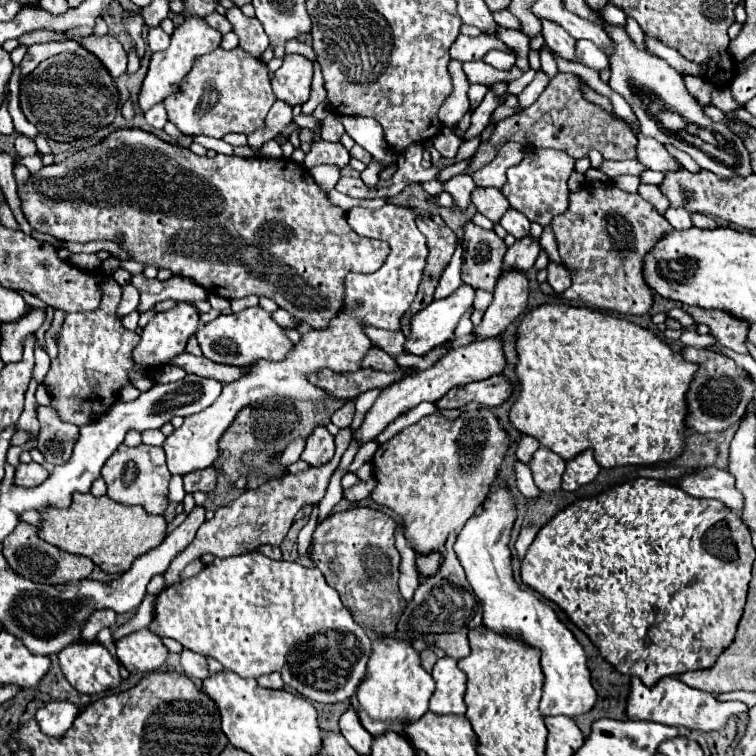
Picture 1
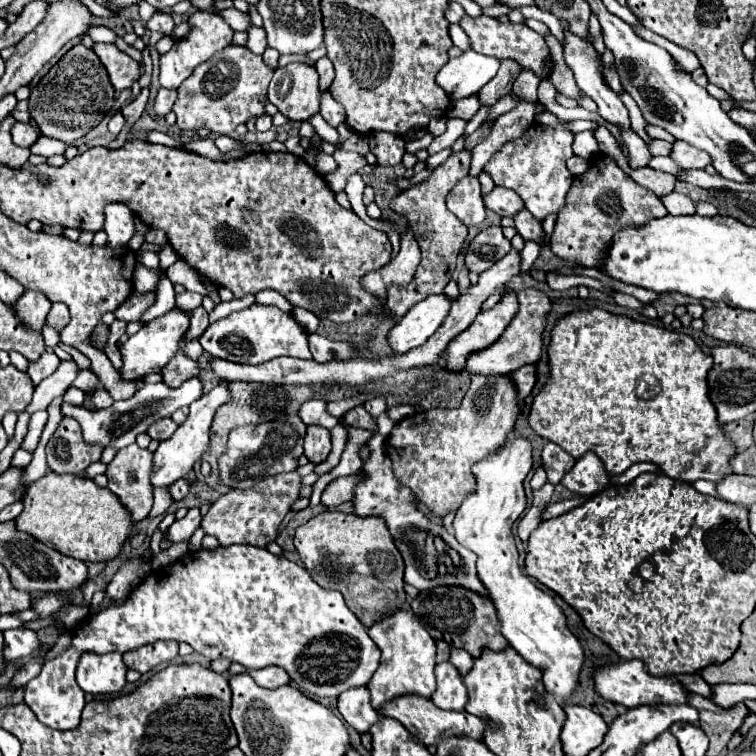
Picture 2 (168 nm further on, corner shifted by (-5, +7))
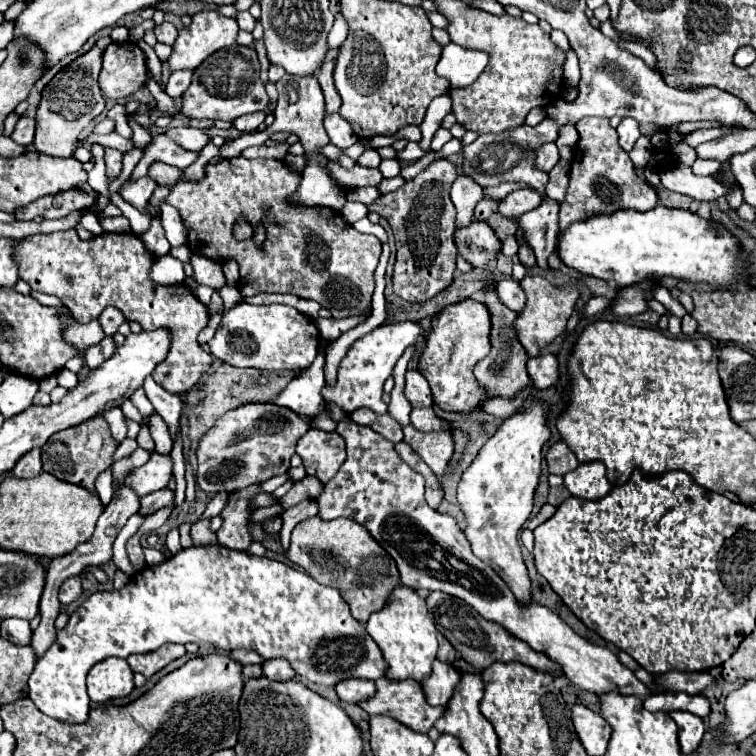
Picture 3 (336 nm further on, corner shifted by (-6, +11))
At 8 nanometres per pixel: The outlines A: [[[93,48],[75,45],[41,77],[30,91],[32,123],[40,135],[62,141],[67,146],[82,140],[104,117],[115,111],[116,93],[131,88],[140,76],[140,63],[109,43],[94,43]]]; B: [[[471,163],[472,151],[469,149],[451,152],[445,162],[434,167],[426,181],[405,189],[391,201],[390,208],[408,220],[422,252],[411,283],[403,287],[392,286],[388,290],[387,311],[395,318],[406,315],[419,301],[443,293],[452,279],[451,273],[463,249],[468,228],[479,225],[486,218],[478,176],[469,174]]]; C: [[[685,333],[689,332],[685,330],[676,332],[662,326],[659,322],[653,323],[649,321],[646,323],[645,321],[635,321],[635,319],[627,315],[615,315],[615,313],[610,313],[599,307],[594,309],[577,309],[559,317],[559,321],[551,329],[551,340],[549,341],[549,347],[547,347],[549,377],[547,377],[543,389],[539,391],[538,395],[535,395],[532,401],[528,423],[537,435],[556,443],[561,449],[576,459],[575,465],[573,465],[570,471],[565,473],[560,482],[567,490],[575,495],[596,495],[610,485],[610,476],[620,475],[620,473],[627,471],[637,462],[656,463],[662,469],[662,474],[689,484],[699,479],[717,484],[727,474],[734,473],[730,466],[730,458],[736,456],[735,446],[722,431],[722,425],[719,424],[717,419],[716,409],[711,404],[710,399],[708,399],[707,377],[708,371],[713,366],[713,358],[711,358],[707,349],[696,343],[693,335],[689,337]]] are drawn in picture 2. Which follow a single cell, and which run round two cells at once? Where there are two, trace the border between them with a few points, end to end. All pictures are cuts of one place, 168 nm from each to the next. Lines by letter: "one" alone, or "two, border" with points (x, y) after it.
A: two, border (93, 48), (92, 50), (106, 70), (111, 85), (116, 92)
B: two, border (469, 176), (465, 175), (445, 195), (445, 205), (467, 228)
C: two, border (576, 460), (587, 450), (593, 451), (604, 465), (609, 476)

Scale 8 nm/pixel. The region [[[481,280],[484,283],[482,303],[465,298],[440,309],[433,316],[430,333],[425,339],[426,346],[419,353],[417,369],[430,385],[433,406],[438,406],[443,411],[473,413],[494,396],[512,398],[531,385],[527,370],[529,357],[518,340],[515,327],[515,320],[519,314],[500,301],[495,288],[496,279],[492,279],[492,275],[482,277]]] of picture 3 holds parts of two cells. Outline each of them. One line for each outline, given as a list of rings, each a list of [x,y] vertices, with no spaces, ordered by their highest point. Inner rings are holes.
[[[492,275],[482,277],[484,283],[484,297],[481,304],[486,306],[488,314],[490,314],[490,343],[491,349],[488,355],[481,359],[474,368],[474,376],[478,384],[492,392],[494,396],[502,398],[512,398],[521,393],[525,387],[531,385],[531,380],[527,370],[528,354],[521,346],[517,337],[517,329],[515,320],[518,318],[518,313],[512,311],[509,307],[500,301],[496,293],[496,279],[492,279]]]
[[[472,298],[446,305],[435,313],[425,347],[419,353],[418,371],[428,381],[433,406],[452,413],[473,413],[482,408],[494,394],[478,384],[474,368],[491,349],[490,314],[486,306]]]

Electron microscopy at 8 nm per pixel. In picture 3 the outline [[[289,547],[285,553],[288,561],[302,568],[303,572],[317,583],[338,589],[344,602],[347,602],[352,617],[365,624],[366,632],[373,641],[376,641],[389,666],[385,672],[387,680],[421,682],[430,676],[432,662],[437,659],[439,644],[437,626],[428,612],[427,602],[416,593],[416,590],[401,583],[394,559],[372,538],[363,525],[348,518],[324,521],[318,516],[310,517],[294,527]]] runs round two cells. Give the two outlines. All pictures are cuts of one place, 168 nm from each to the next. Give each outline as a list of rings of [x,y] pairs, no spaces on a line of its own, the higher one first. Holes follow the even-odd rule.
[[[310,517],[292,531],[288,561],[298,565],[317,583],[334,587],[343,596],[352,617],[365,624],[370,614],[384,607],[388,595],[401,583],[394,559],[381,547],[367,529],[348,518],[324,521]]]
[[[403,583],[388,595],[384,607],[370,614],[365,623],[366,632],[383,653],[389,666],[385,672],[387,680],[413,680],[421,682],[430,676],[431,665],[438,649],[437,626],[428,612],[427,602],[416,590]]]

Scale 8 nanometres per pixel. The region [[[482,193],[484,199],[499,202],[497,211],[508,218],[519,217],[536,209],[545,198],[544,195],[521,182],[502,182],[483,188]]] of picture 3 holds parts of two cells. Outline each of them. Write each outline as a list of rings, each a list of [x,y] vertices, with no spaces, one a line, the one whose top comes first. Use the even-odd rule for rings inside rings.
[[[502,182],[495,186],[483,188],[482,193],[484,199],[500,202],[506,198],[507,194],[523,188],[529,188],[529,186],[521,182]]]
[[[523,188],[507,194],[504,200],[500,200],[497,211],[503,217],[519,217],[519,215],[528,213],[536,209],[544,201],[545,196],[536,192],[535,189]]]

